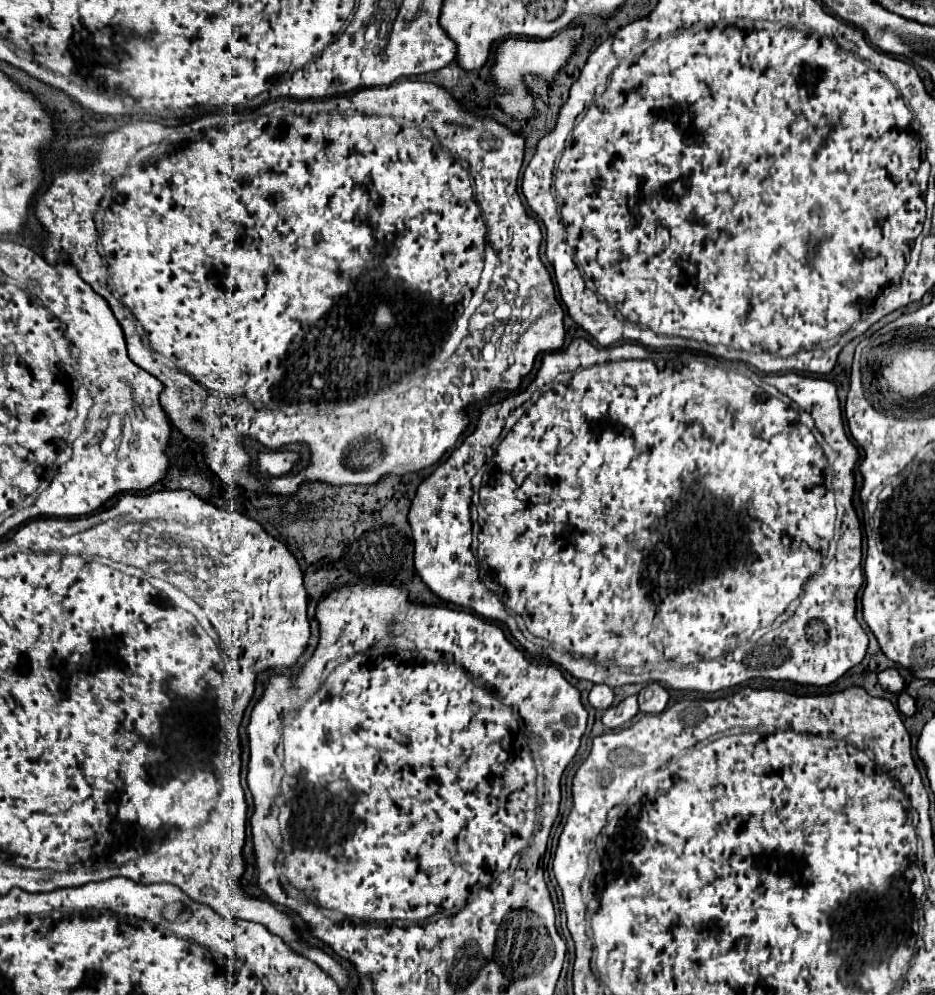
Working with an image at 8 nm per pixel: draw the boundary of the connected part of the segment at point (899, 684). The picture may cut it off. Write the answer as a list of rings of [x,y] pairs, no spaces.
[[[895,667],[879,671],[877,677],[879,677],[879,683],[881,683],[883,689],[893,691],[893,693],[901,693],[903,691],[903,677],[899,675],[899,671]]]

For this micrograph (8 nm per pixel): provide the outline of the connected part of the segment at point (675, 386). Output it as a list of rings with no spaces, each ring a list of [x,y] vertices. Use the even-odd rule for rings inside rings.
[[[573,339],[569,347],[547,353],[541,359],[541,367],[535,375],[535,393],[533,393],[533,385],[531,385],[527,391],[511,393],[503,401],[486,403],[478,408],[479,416],[475,431],[471,435],[467,435],[465,441],[451,451],[449,459],[445,459],[427,479],[423,479],[419,483],[417,493],[411,501],[407,521],[411,525],[411,533],[413,533],[413,541],[415,541],[415,569],[417,569],[419,577],[437,597],[441,597],[449,603],[455,603],[459,607],[471,609],[477,615],[481,615],[485,619],[493,619],[493,621],[501,621],[501,617],[503,617],[503,605],[501,605],[499,597],[495,597],[495,593],[501,598],[503,595],[505,607],[509,611],[521,615],[527,631],[533,635],[533,637],[527,637],[527,633],[517,631],[515,621],[503,621],[509,627],[509,631],[513,633],[513,637],[519,639],[519,643],[523,645],[523,649],[529,655],[533,655],[535,659],[541,659],[541,661],[547,659],[547,661],[563,667],[565,671],[569,671],[577,679],[605,683],[609,687],[621,687],[627,683],[639,684],[657,681],[657,683],[669,685],[671,689],[713,693],[713,691],[727,689],[727,687],[733,687],[737,683],[743,683],[743,681],[755,679],[755,677],[775,679],[775,681],[787,679],[787,681],[795,681],[801,685],[829,685],[829,683],[837,681],[845,671],[849,671],[851,667],[855,667],[863,661],[865,651],[867,651],[867,641],[869,641],[867,633],[861,629],[861,625],[857,623],[857,617],[855,617],[857,591],[861,589],[861,585],[865,581],[861,566],[862,527],[861,521],[857,519],[855,507],[853,507],[854,468],[860,461],[860,455],[857,447],[845,435],[837,387],[831,381],[815,379],[815,377],[799,373],[762,374],[750,370],[744,363],[724,363],[723,360],[716,359],[711,355],[693,355],[693,353],[685,353],[685,351],[653,351],[650,353],[649,349],[643,348],[640,344],[625,343],[627,344],[607,349],[607,347],[593,347],[587,339]],[[775,390],[785,395],[797,409],[793,409],[783,399],[773,397]],[[521,403],[525,405],[523,413],[519,415],[515,425],[509,429],[509,433],[497,445],[493,457],[489,459],[489,465],[486,463],[483,466],[487,468],[479,470],[479,467],[485,463],[485,455],[487,455],[489,445],[493,445],[497,441],[497,435],[501,433],[507,415]],[[801,424],[805,424],[812,431],[822,449],[821,447],[815,449],[815,445],[813,445],[813,451],[799,451],[799,425]],[[705,481],[715,481],[715,493],[705,487]],[[479,566],[484,574],[486,587],[479,579]],[[801,591],[803,592],[800,596],[798,611],[803,605],[803,609],[809,609],[807,615],[795,615],[789,621],[785,621],[779,629],[773,629],[763,637],[762,631],[773,628],[773,621],[781,613],[785,613],[787,605],[791,601],[795,601]]]

